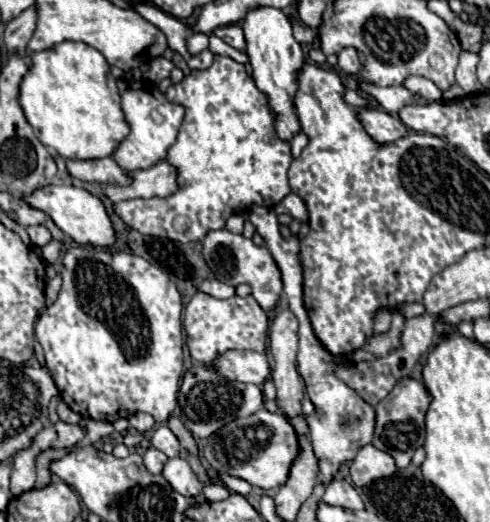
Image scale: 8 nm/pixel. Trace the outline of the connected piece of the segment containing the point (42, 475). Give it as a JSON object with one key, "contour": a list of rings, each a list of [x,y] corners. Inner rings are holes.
{"contour":[[[50,448],[44,453],[38,455],[36,459],[36,482],[35,488],[42,489],[44,485],[48,485],[51,482],[52,473],[50,473],[50,463],[61,459],[67,454],[67,450],[64,448]]]}

